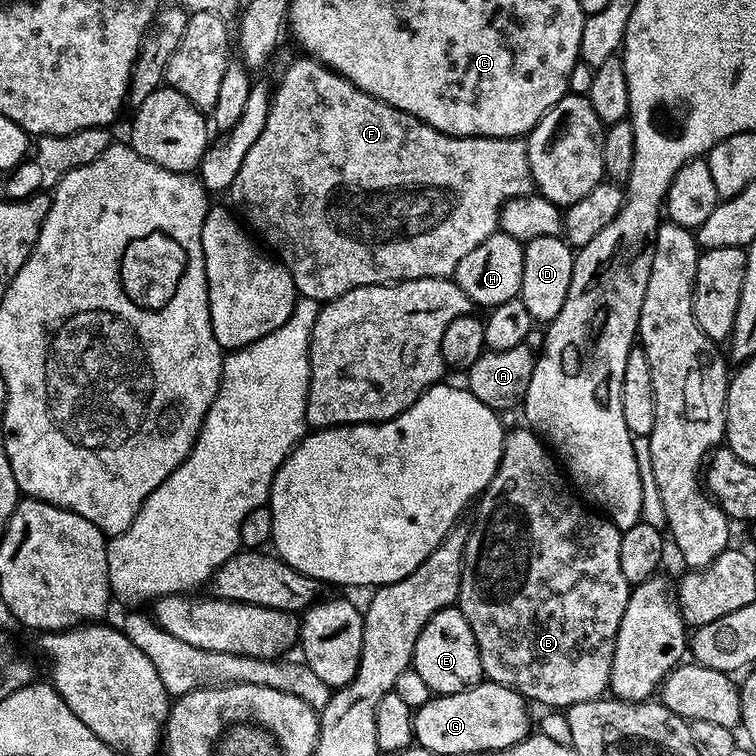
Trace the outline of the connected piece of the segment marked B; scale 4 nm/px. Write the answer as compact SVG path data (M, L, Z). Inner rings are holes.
M527 426L516 428L513 432L511 429L505 435L498 470L492 481L488 483L487 490L479 497L475 508L476 525L474 523L471 525L468 545L464 551L464 569L460 579L458 607L460 613L466 618L466 622L470 622L470 630L474 630L474 638L478 642L478 654L484 671L483 679L512 688L533 705L545 704L543 707L548 710L567 710L578 702L601 699L609 691L610 666L614 662L616 635L618 626L622 626L622 614L626 614L626 602L630 591L626 574L622 574L621 529L616 528L607 516L593 510L577 495L573 485L566 479L555 455Z

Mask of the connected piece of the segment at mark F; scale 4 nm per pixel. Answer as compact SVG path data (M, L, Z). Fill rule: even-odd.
M307 54L299 58L301 60L292 60L285 66L276 88L274 84L266 126L262 134L258 134L258 142L254 142L254 146L250 146L250 151L246 153L246 158L242 158L242 166L232 183L230 197L232 196L233 204L231 207L243 217L247 227L275 253L281 264L286 265L297 293L303 299L327 302L362 286L398 284L401 280L422 278L442 280L451 277L458 262L462 262L462 258L466 258L466 254L470 254L474 246L482 246L482 242L486 242L490 234L498 231L501 206L507 200L527 196L533 191L528 145L523 139L515 136L510 138L448 136L445 132L434 130L434 126L366 94L361 88L354 86L354 82L321 64L319 60L313 60Z

